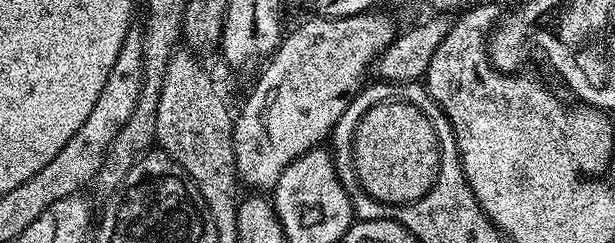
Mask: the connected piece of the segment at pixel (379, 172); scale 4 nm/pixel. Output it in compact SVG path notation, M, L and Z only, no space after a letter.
M400 99L383 101L367 109L354 136L352 164L362 188L386 204L420 200L439 176L440 152L434 121L419 107Z

